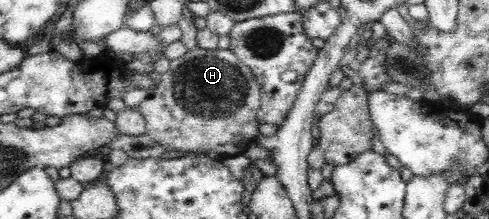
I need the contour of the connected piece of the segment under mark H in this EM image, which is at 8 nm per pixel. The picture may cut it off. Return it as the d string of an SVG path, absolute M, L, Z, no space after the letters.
M198 46L190 49L184 56L171 60L171 67L168 72L162 74L160 83L157 84L154 92L146 97L139 106L140 114L145 118L145 134L147 134L154 142L162 145L168 152L184 152L186 156L188 154L204 155L205 152L212 151L214 154L233 157L242 155L244 151L251 146L255 139L259 136L260 121L258 121L258 111L261 105L261 90L259 84L256 82L252 71L246 66L236 55L232 52L232 49L220 49L208 50L200 48Z

